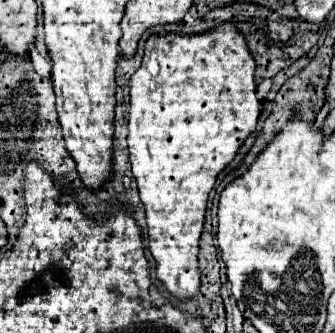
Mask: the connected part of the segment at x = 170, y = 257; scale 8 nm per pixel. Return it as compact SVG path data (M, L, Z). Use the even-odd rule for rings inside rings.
M224 22L216 26L214 30L198 36L180 36L180 34L166 34L166 36L150 36L146 40L146 50L142 58L142 66L132 74L130 78L130 116L128 116L128 152L130 152L130 164L132 164L132 174L136 178L138 190L140 190L140 200L146 208L146 222L148 222L148 238L150 238L150 252L156 260L156 278L166 286L166 290L176 296L178 300L188 300L198 296L200 292L200 270L198 270L198 242L204 226L204 216L206 216L206 204L210 190L216 184L218 174L234 160L238 148L246 142L250 134L256 132L256 122L260 116L260 100L256 98L256 84L254 84L254 68L256 62L252 54L248 52L244 36L230 24Z

